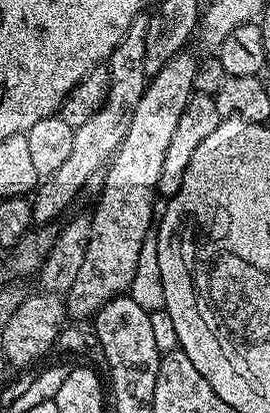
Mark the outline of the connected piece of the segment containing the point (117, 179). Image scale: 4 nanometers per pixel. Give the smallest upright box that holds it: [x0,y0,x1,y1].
[65,50,199,317]

